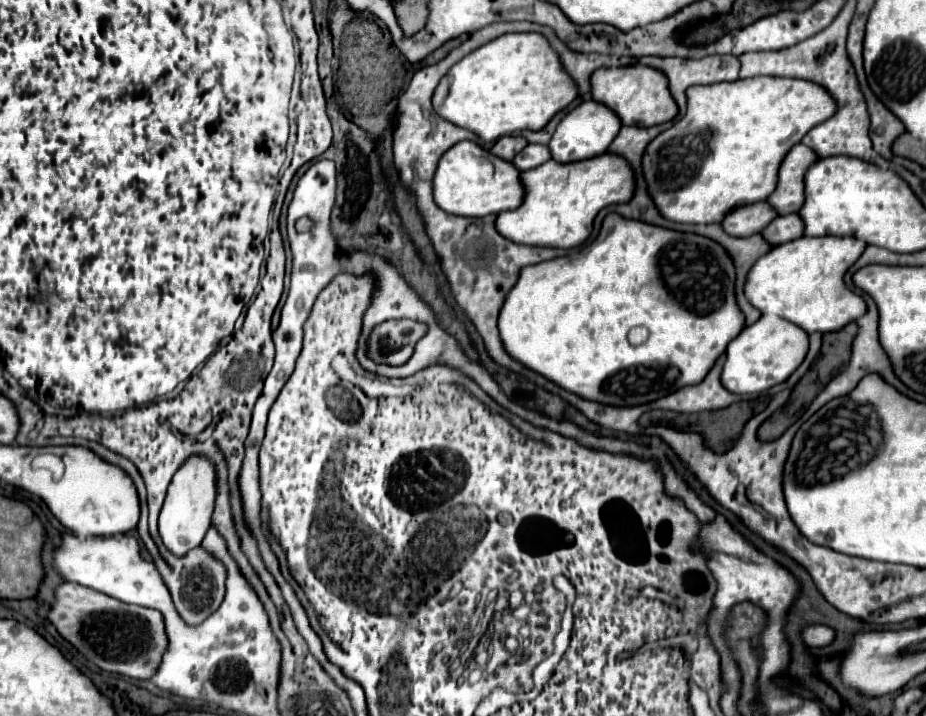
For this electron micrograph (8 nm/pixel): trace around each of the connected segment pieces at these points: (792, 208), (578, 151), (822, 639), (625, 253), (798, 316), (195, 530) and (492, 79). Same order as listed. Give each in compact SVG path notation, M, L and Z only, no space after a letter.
M794 145L784 157L778 173L778 185L766 199L778 215L796 213L804 203L804 173L816 161L816 153L806 145Z
M596 101L580 103L558 123L558 127L548 143L550 155L558 163L574 163L574 161L584 161L590 157L598 157L598 155L606 153L608 145L612 143L612 139L616 137L620 127L622 127L620 119L608 107L604 107Z
M808 625L802 629L802 641L808 647L824 647L834 639L834 629L826 625Z
M610 213L610 215L606 215L606 219L602 223L600 235L590 245L580 249L578 253L556 257L552 261L524 267L520 271L518 283L510 289L510 293L504 299L504 305L500 309L498 331L500 331L504 351L514 361L518 361L526 369L546 377L548 381L556 383L558 387L562 387L570 393L576 393L578 397L582 397L586 401L596 401L602 405L612 405L612 407L646 405L646 403L662 399L686 385L698 385L706 377L706 373L714 365L714 361L726 351L726 345L744 329L744 315L740 313L740 309L736 305L736 297L734 297L734 277L736 275L734 275L732 259L718 243L714 243L706 237L700 237L700 235L668 231L662 227L654 227L654 225L640 223L640 221L630 221L630 219L624 219L616 213Z
M800 237L772 247L748 271L744 283L746 299L762 315L778 315L810 333L838 331L866 313L860 295L844 285L844 273L854 265L866 243L854 237Z
M200 455L190 457L174 475L158 519L160 537L172 555L184 557L194 547L200 547L210 527L210 515L214 509L214 481L216 481L216 473L212 463Z
M506 33L460 59L440 79L432 107L440 117L492 143L524 129L540 131L576 97L574 81L564 73L558 55L538 33Z

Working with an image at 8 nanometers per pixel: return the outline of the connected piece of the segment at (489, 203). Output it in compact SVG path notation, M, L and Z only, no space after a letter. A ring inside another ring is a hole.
M460 141L440 157L432 179L432 193L434 203L448 215L486 217L516 209L522 201L524 189L520 185L520 171L508 161L490 155L474 141Z

